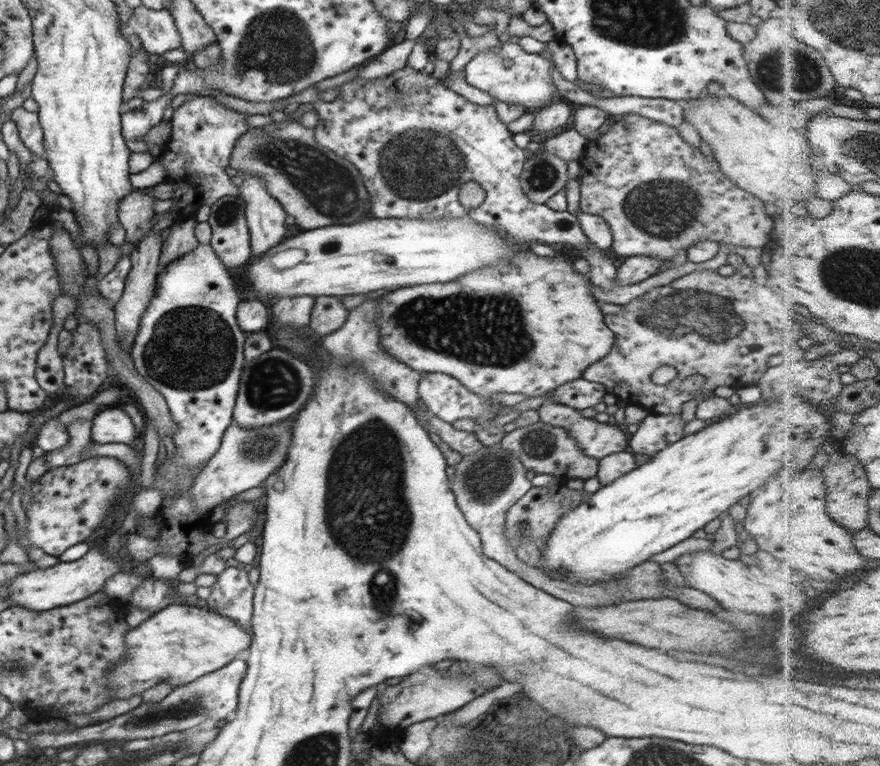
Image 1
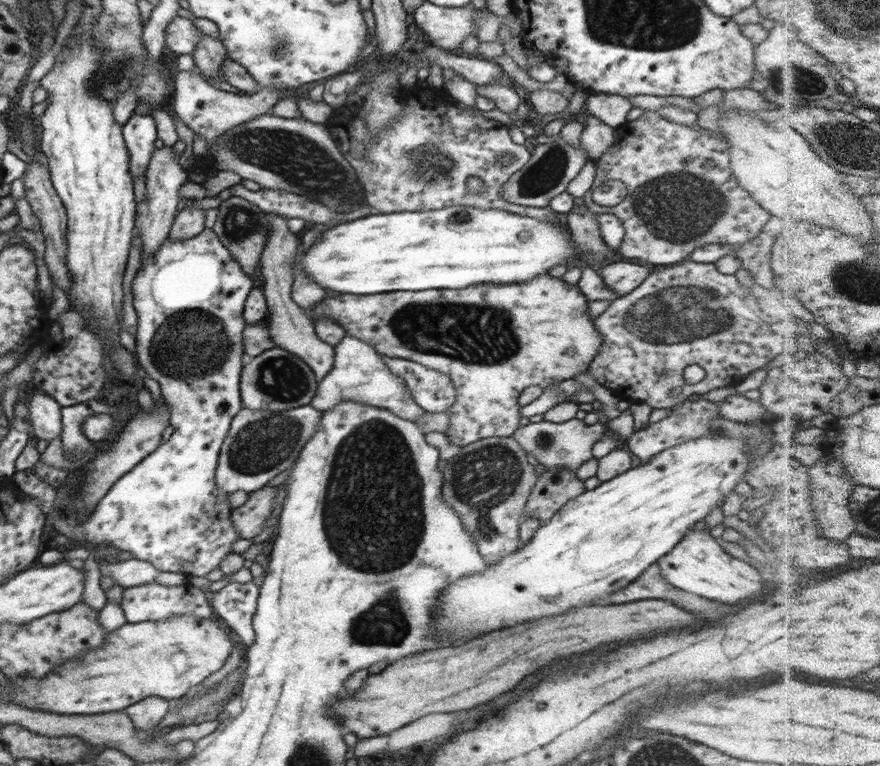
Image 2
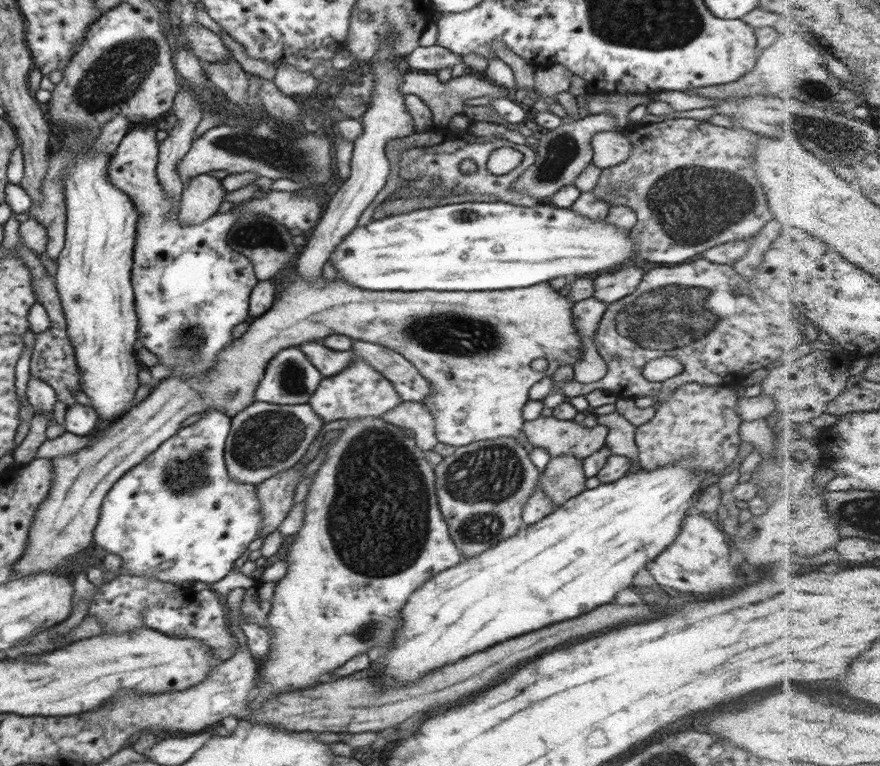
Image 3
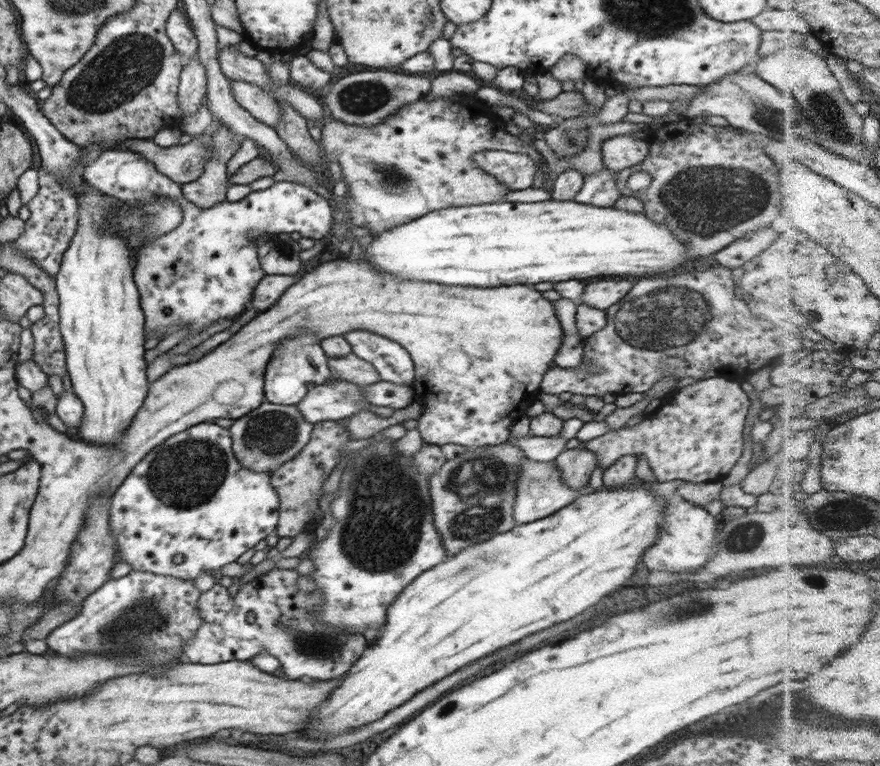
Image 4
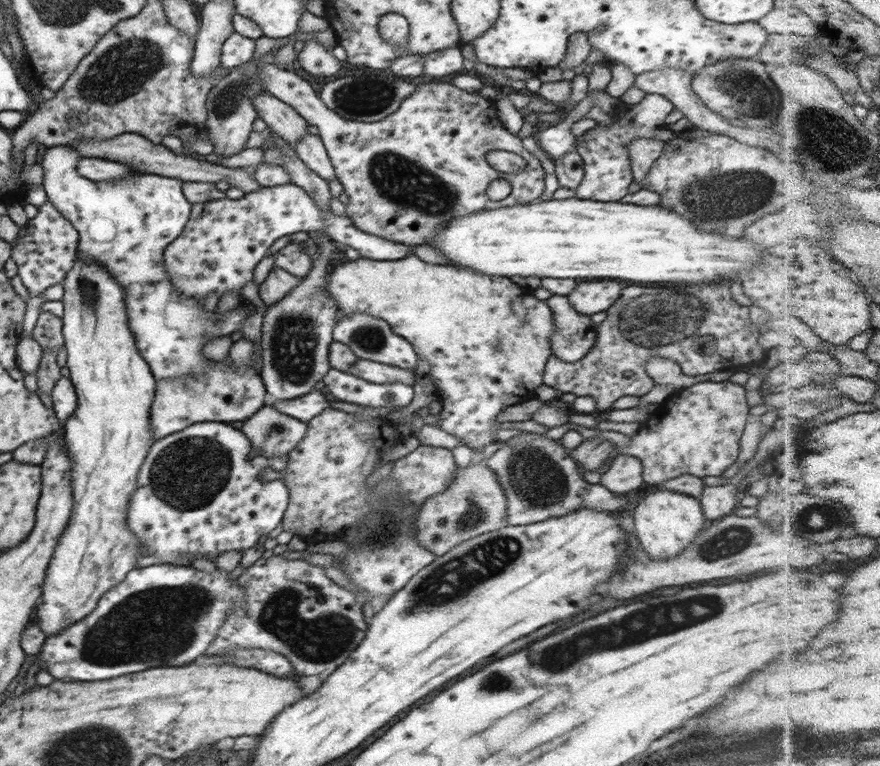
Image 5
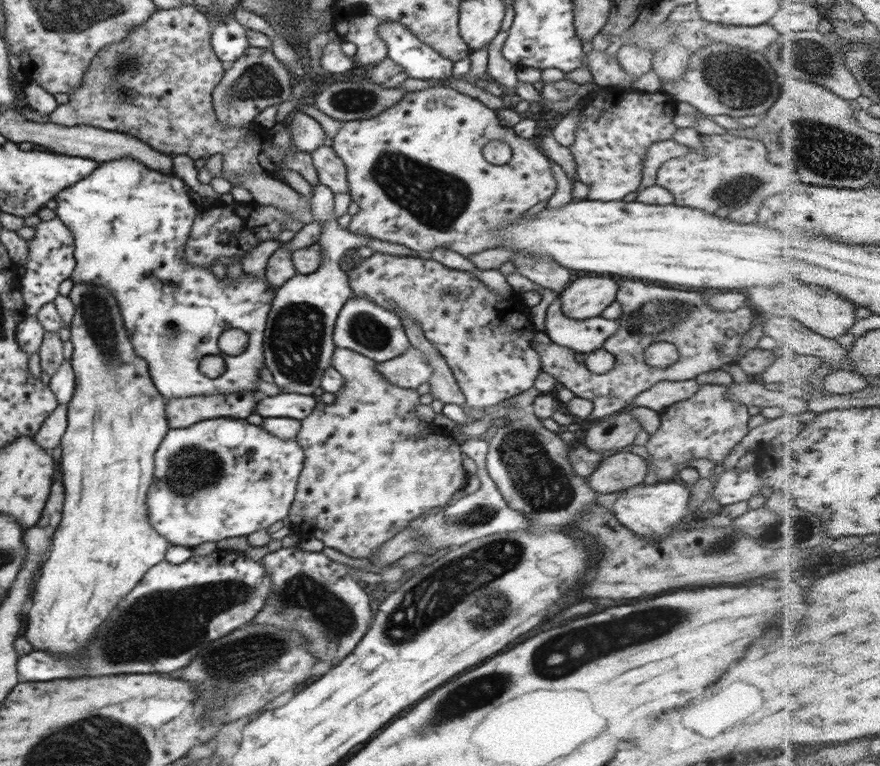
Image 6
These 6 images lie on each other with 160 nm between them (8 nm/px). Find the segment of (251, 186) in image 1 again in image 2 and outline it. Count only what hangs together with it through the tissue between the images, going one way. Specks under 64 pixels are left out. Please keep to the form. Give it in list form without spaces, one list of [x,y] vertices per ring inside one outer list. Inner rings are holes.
[[[269,213],[269,233],[266,237],[264,248],[260,257],[260,274],[264,277],[264,285],[262,287],[263,293],[267,302],[268,314],[270,314],[269,336],[278,348],[282,348],[295,354],[301,358],[312,370],[318,380],[322,379],[328,371],[334,366],[334,347],[332,345],[322,342],[321,338],[315,333],[315,325],[311,318],[295,303],[291,297],[291,290],[295,278],[292,270],[295,258],[300,252],[300,243],[298,243],[298,234],[292,233],[287,226],[287,218],[280,215]]]

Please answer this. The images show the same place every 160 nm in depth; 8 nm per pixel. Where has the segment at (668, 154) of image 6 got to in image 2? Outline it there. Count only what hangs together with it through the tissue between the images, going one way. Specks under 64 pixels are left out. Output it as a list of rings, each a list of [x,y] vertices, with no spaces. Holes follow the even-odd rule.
[[[590,115],[583,123],[580,141],[589,158],[596,160],[607,156],[607,150],[614,146],[614,138],[616,138],[615,129],[594,115]]]

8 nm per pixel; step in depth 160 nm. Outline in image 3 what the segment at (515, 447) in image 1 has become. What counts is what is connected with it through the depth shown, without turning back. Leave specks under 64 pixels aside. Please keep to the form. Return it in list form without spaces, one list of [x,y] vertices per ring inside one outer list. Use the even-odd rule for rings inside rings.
[[[551,415],[525,421],[521,430],[532,446],[545,448],[551,457],[574,453],[583,458],[605,446],[609,428],[604,425],[587,428],[583,423],[558,420]]]

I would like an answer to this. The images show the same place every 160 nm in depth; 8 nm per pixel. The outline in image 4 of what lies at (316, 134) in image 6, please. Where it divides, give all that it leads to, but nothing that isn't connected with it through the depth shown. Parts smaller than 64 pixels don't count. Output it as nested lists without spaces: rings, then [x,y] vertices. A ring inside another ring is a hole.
[[[230,81],[231,91],[236,102],[254,118],[275,128],[281,117],[281,106],[277,104],[274,96],[271,97],[264,89],[258,85],[250,84],[250,82]]]

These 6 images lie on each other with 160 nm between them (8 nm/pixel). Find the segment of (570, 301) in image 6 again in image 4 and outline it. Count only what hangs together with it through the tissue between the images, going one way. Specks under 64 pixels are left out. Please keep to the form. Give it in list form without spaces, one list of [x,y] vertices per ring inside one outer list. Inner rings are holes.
[[[602,280],[592,282],[586,286],[582,294],[582,302],[588,306],[594,306],[598,310],[608,310],[610,306],[617,304],[632,288],[632,280]]]

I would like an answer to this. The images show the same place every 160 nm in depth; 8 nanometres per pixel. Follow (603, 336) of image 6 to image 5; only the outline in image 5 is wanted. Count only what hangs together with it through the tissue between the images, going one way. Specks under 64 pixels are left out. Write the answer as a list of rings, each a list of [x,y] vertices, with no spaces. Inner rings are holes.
[[[552,295],[545,303],[553,312],[555,336],[551,337],[554,356],[564,362],[578,362],[590,352],[599,324],[585,314],[578,314],[566,296]]]

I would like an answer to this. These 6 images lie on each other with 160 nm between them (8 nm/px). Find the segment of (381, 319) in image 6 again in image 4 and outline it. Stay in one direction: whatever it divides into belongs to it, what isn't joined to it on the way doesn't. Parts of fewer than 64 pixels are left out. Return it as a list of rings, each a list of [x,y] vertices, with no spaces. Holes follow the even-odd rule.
[[[360,329],[347,332],[343,337],[350,343],[352,353],[374,366],[381,380],[400,385],[410,385],[413,382],[415,366],[409,352],[401,344],[380,334]]]

